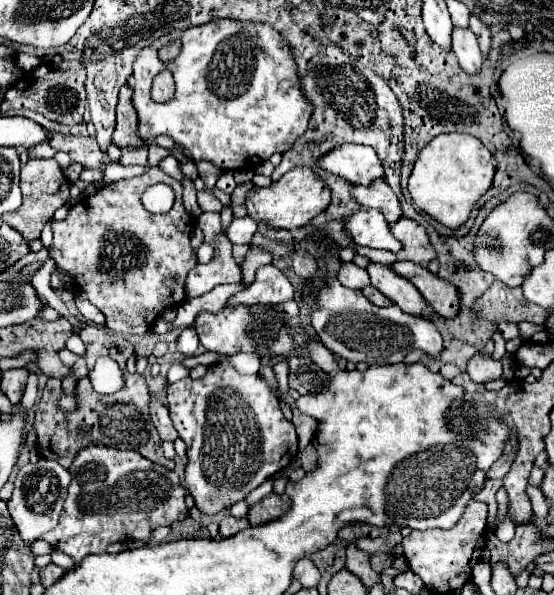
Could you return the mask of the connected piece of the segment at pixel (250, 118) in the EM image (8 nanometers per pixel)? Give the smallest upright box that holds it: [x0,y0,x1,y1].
[134,19,314,171]

